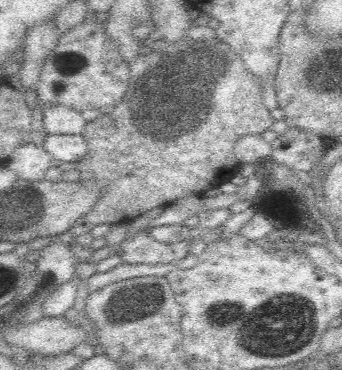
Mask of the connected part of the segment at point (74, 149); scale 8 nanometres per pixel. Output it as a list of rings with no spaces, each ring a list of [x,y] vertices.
[[[42,134],[39,144],[50,154],[53,159],[62,161],[63,164],[81,160],[87,152],[86,140],[81,134],[55,135]]]

